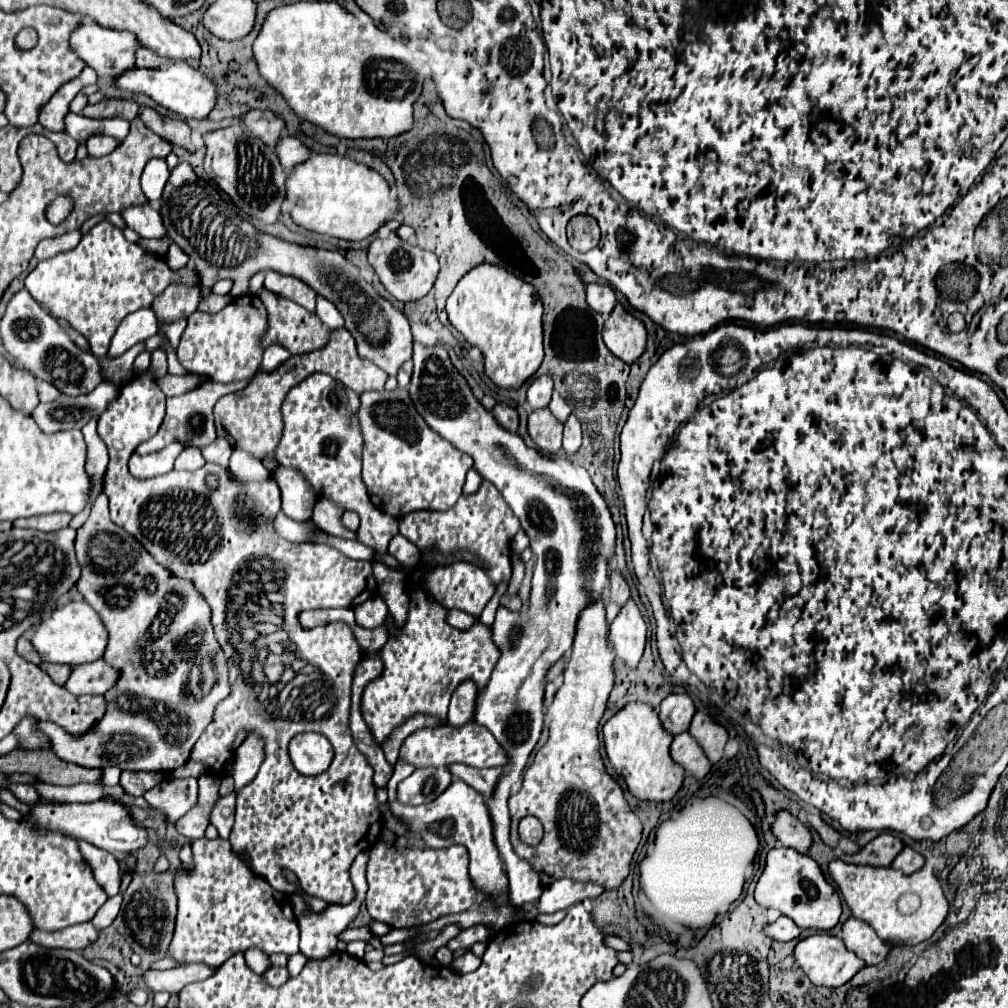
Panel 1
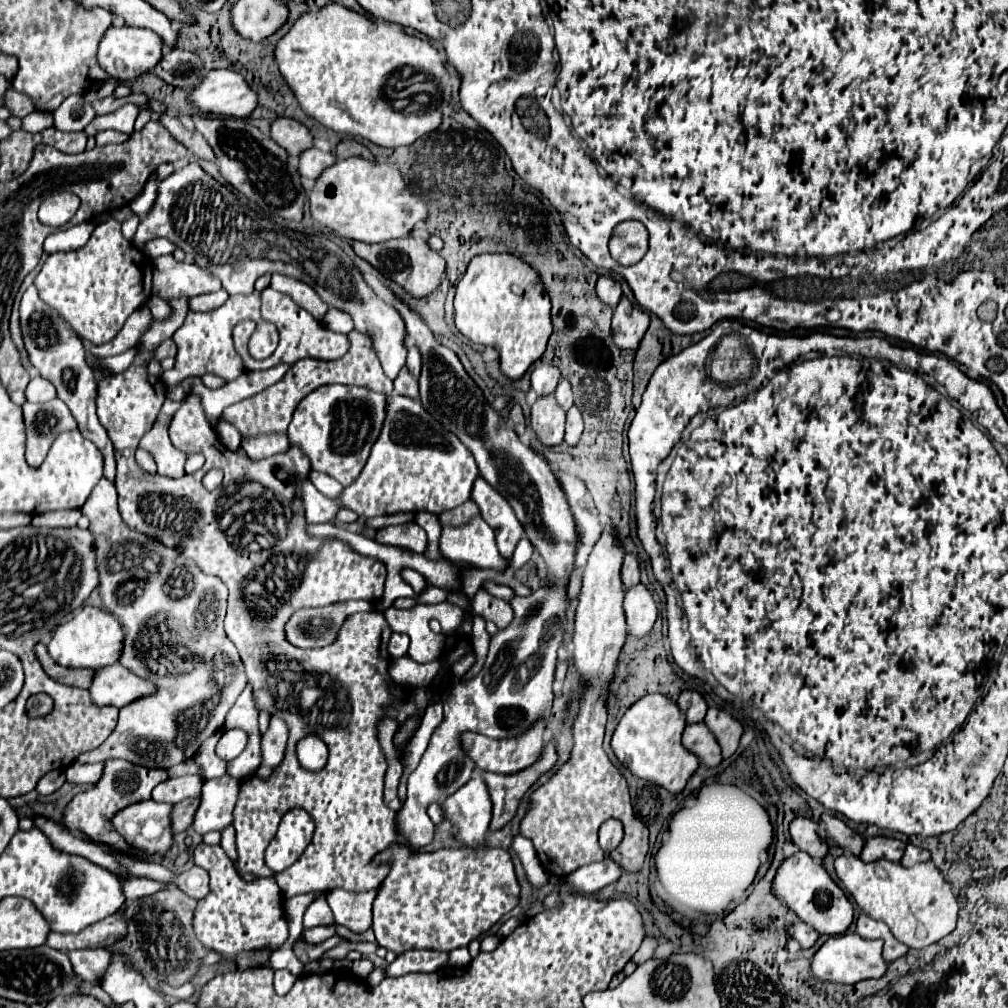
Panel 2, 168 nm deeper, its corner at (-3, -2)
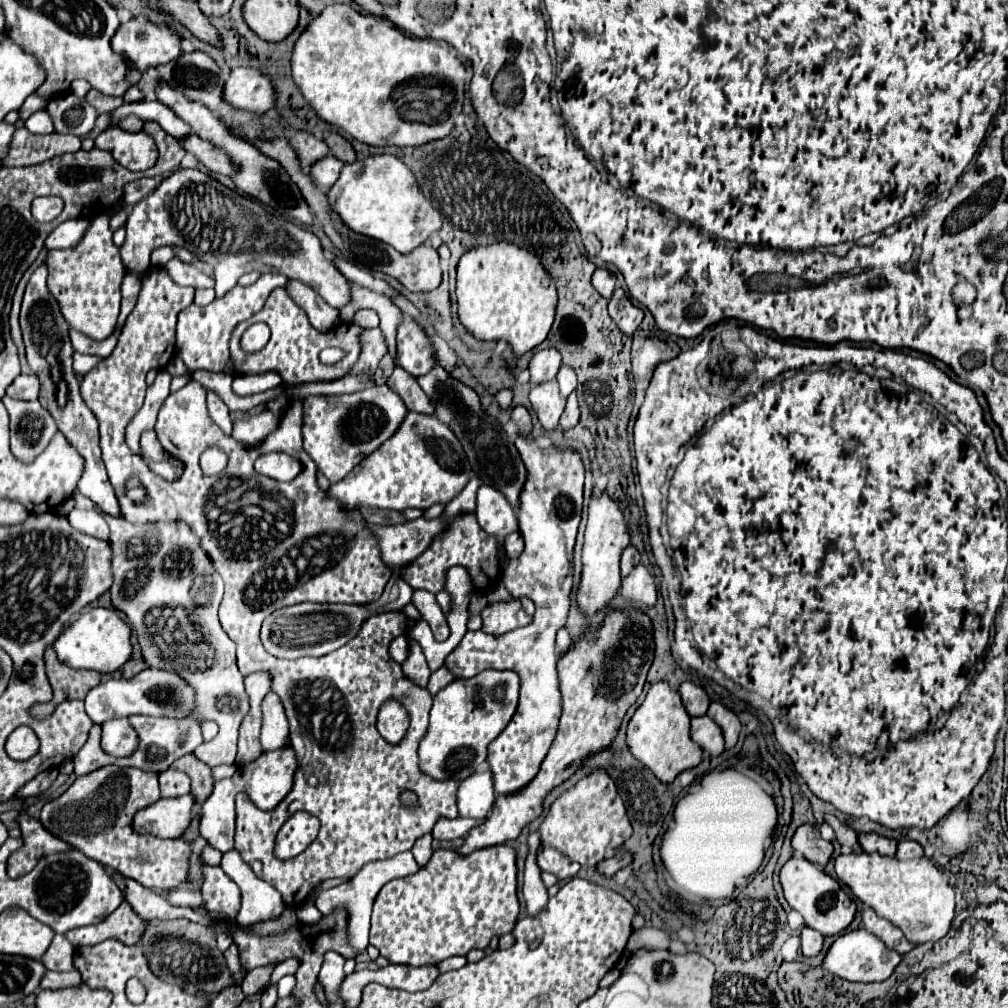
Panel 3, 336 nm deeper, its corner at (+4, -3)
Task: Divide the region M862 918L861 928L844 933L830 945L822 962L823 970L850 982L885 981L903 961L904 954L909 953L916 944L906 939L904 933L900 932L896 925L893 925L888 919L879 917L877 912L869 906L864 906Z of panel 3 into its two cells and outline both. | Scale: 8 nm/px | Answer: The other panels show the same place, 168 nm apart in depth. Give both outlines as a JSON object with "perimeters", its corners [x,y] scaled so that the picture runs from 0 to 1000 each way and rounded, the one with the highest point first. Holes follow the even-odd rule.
{"perimeters":[[[[857,899],[855,911],[854,920],[874,931],[881,941],[891,943],[892,946],[899,946],[909,938],[908,936],[899,932],[897,926],[893,925],[889,918],[886,918],[881,912],[872,910],[870,905],[862,899]]],[[[851,921],[849,924],[841,924],[830,930],[830,933],[823,938],[815,954],[816,962],[830,967],[833,971],[843,974],[866,975],[866,973],[878,973],[896,953],[897,946],[881,941],[874,931],[859,924],[858,921]]]]}

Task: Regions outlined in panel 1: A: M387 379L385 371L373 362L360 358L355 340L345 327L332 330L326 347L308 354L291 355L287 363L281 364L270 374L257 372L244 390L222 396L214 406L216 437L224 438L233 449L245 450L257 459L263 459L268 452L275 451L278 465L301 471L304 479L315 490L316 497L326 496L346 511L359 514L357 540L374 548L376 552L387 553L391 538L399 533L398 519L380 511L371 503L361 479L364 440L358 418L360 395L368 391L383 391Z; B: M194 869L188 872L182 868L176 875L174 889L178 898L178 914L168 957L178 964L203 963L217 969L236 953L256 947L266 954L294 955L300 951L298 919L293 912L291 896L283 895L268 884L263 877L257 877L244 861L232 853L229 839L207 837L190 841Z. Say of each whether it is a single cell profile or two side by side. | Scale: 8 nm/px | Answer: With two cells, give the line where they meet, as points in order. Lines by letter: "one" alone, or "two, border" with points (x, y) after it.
A: two, border (360, 394), (327, 373), (309, 375), (295, 385), (281, 403), (282, 434), (273, 450)
B: one

